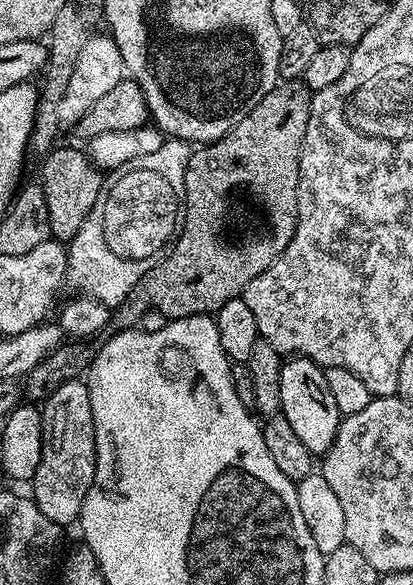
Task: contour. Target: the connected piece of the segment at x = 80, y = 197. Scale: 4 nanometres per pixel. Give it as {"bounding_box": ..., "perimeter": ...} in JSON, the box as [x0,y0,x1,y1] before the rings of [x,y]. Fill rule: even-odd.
{"bounding_box":[39,148,105,243],"perimeter":[[[53,148],[43,158],[44,166],[40,169],[39,184],[44,186],[46,207],[50,210],[50,231],[53,238],[67,243],[78,235],[78,227],[86,223],[86,215],[94,211],[94,203],[98,203],[100,188],[104,185],[105,174],[97,169],[87,152],[80,149]]]}

